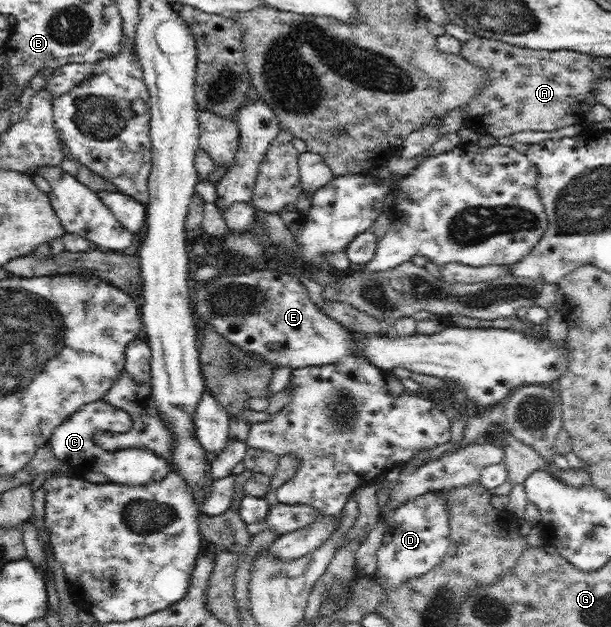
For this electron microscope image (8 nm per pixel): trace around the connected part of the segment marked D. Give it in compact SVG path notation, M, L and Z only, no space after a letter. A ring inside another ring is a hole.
M424 493L394 510L393 517L388 520L388 527L384 533L382 546L377 551L378 562L375 578L386 586L398 587L414 577L422 577L430 569L437 566L448 553L451 536L450 519L448 518L448 508L445 499L437 493Z

